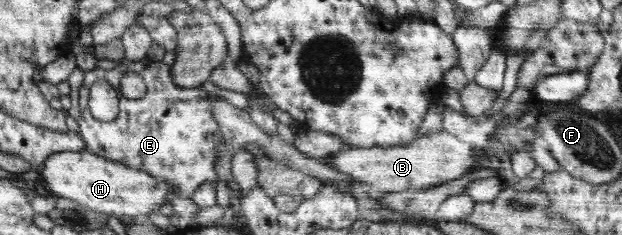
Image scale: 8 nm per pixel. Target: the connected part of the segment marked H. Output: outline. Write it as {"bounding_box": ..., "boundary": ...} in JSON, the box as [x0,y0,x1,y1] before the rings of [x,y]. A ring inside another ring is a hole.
{"bounding_box":[40,151,172,219],"boundary":[[[63,151],[49,155],[40,165],[43,183],[47,190],[56,198],[67,198],[88,207],[92,211],[98,211],[105,215],[114,216],[118,219],[123,217],[149,217],[150,213],[160,212],[163,204],[170,204],[168,196],[172,189],[169,181],[152,177],[145,171],[132,169],[122,162],[112,161],[99,155],[93,154],[91,151],[76,152]]]}

